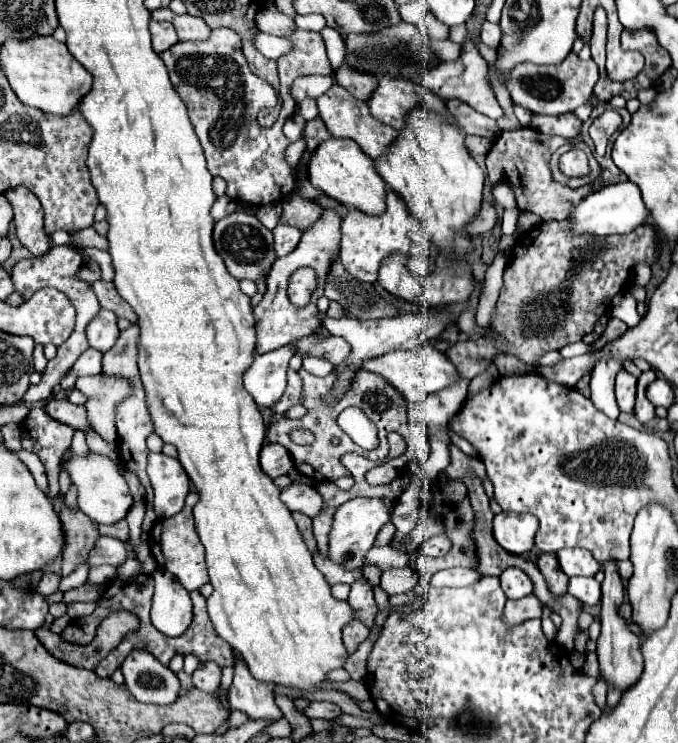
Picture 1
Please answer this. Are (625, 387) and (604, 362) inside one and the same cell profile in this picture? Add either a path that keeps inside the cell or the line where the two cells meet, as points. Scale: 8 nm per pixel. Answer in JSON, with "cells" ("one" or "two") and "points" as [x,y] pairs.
{"cells":"two","points":[[620,412],[619,406],[616,402],[614,386],[616,383],[617,375],[624,368]]}

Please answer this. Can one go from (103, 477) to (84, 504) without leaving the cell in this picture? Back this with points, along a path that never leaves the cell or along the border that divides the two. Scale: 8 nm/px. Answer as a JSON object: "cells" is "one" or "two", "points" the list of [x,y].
{"cells":"one","points":[[100,492]]}

